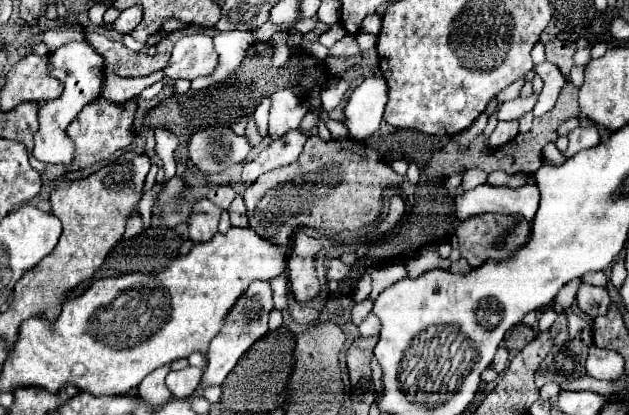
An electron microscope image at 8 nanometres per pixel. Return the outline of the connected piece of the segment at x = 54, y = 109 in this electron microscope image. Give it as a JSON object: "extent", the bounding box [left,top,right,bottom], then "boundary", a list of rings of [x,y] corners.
{"extent":[32,41,104,163],"boundary":[[[70,41],[48,55],[48,71],[52,77],[60,81],[64,91],[54,101],[38,101],[40,129],[34,135],[32,153],[36,159],[44,163],[70,163],[74,147],[72,147],[72,141],[66,137],[64,129],[70,121],[74,121],[74,117],[80,113],[84,105],[100,97],[100,91],[104,85],[104,59],[86,41]]]}

